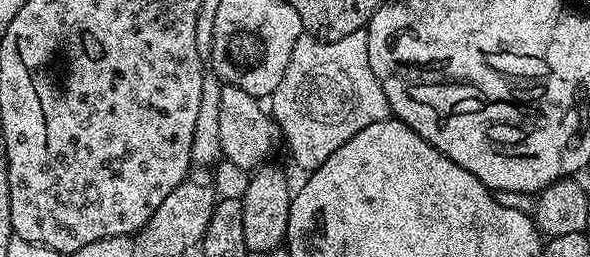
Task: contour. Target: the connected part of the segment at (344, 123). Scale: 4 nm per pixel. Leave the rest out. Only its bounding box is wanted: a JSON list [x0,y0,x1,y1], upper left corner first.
[269,29,391,172]

